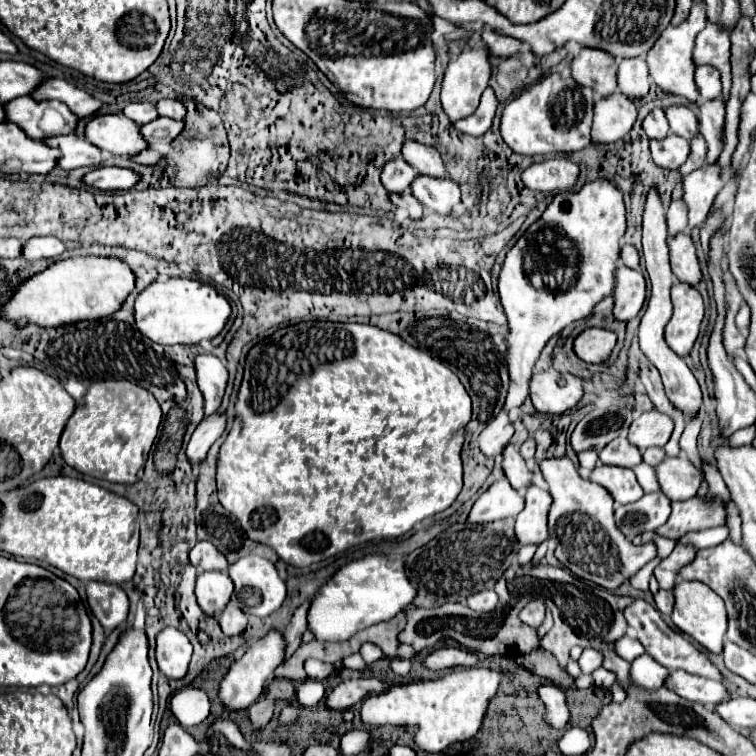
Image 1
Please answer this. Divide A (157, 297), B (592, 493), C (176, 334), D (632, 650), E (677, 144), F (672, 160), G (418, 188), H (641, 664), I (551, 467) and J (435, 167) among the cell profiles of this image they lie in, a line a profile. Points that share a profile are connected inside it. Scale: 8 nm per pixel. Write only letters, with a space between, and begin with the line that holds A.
A C
B I
D
E F
G
H
J

